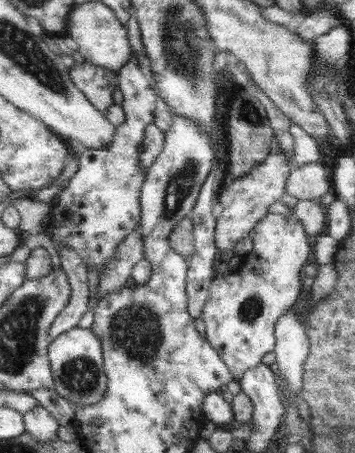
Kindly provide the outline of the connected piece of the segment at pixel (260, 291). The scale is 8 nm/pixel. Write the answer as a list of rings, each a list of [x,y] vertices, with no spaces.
[[[294,212],[287,216],[275,213],[263,215],[248,232],[248,236],[252,240],[251,251],[242,256],[240,267],[231,270],[225,276],[214,276],[209,283],[208,297],[200,314],[206,342],[215,350],[236,382],[249,368],[261,364],[263,355],[274,350],[274,322],[287,309],[292,308],[291,305],[301,290],[301,267],[305,265],[312,252],[313,240],[306,236]]]

